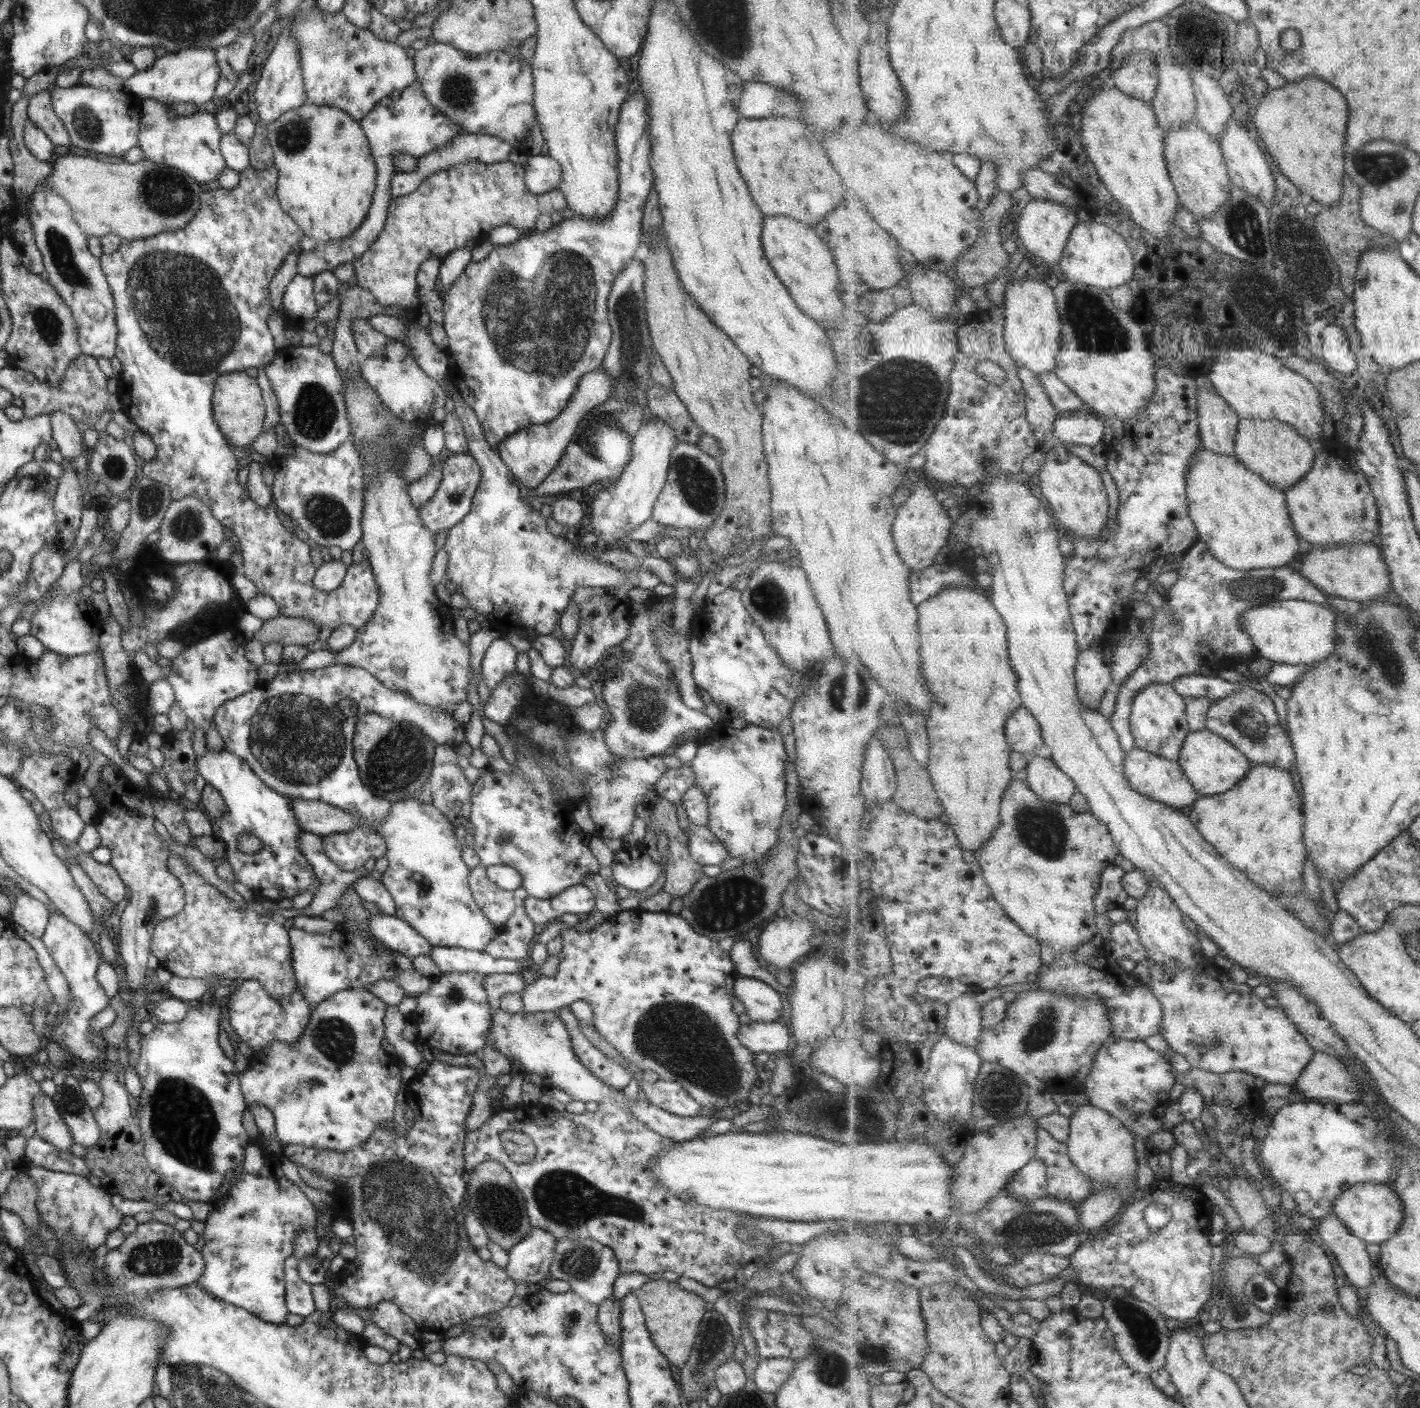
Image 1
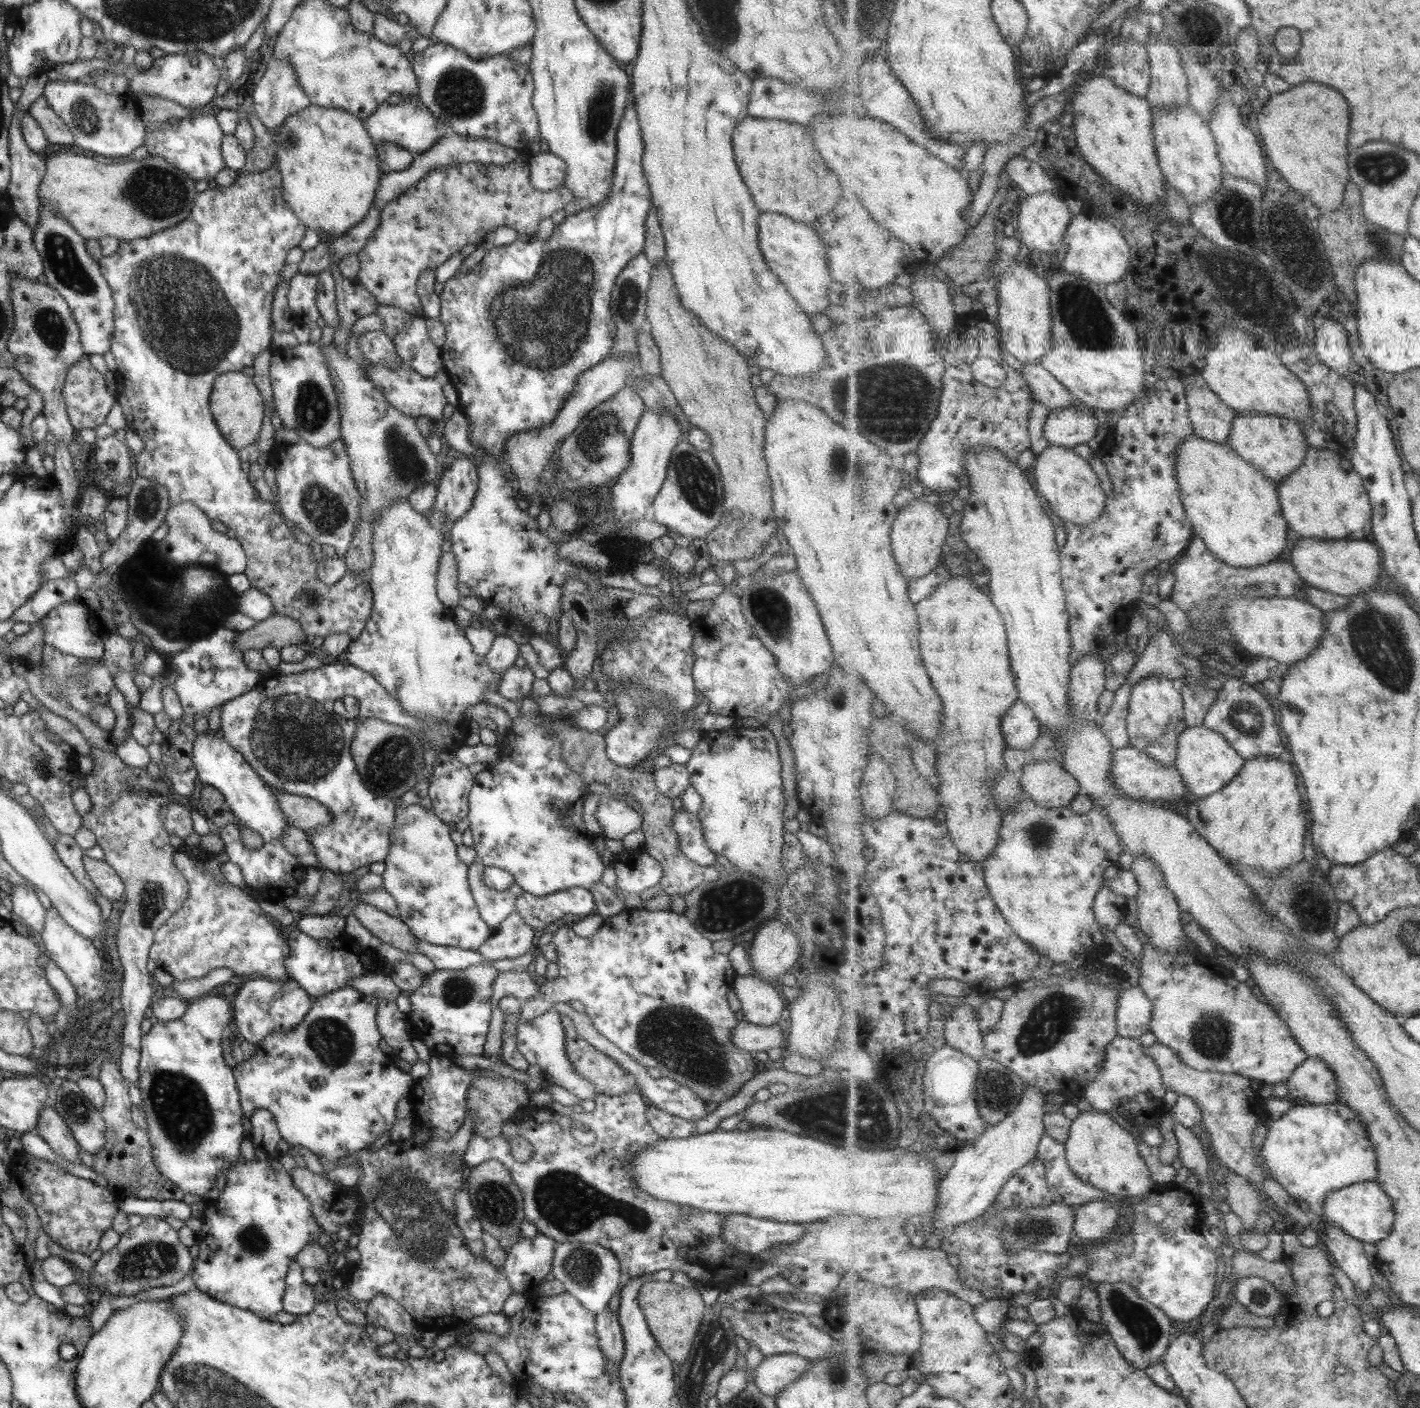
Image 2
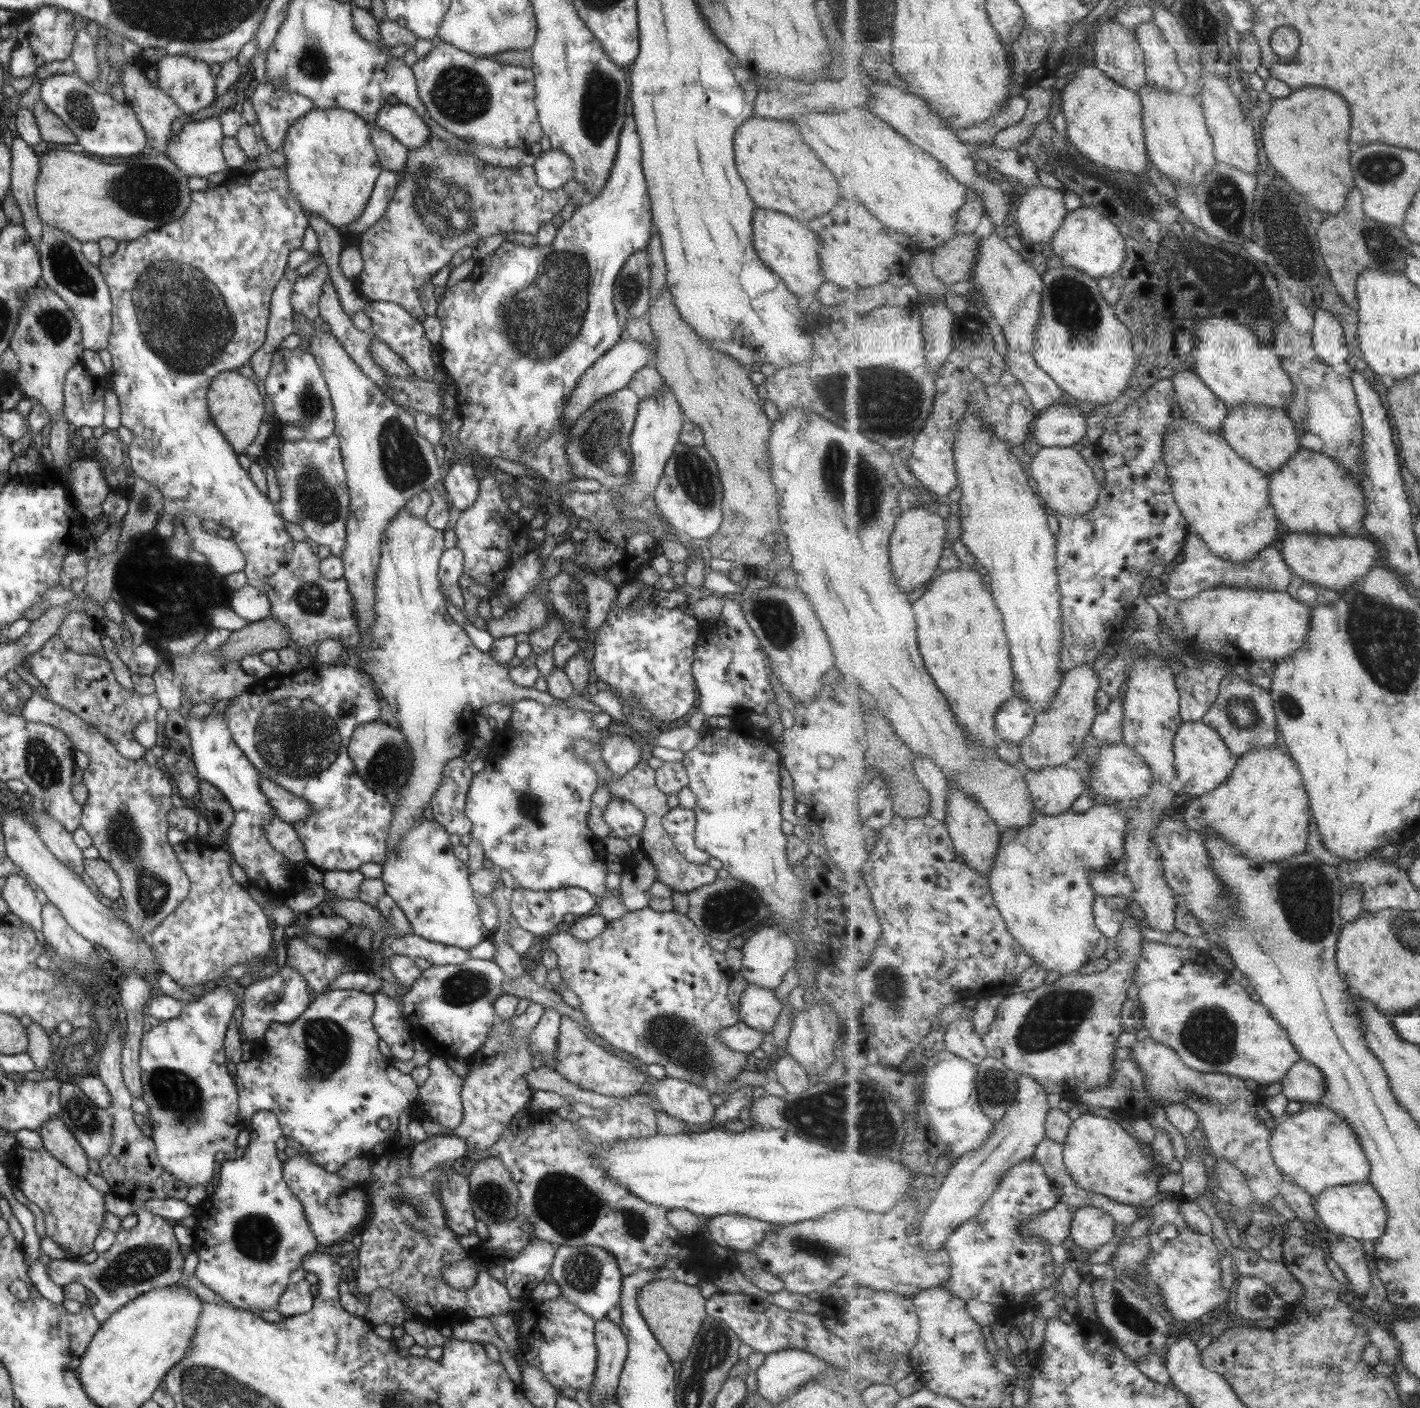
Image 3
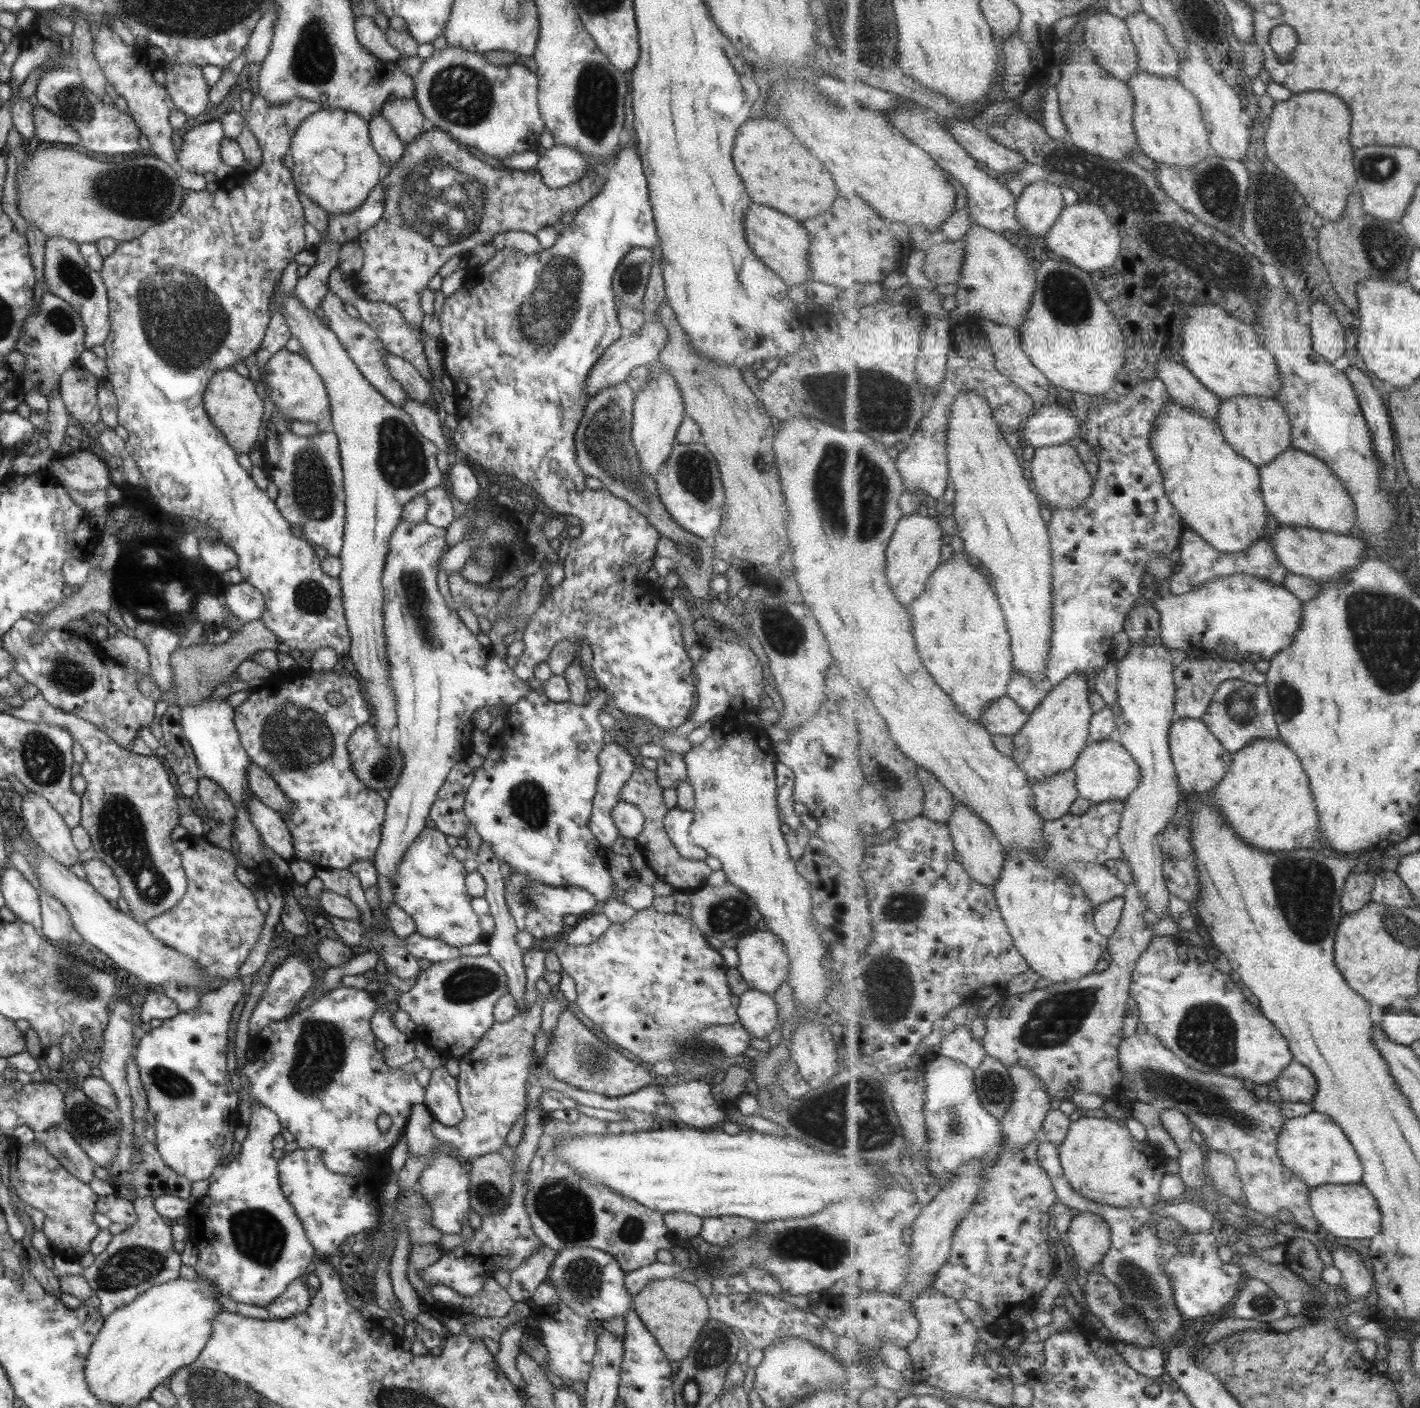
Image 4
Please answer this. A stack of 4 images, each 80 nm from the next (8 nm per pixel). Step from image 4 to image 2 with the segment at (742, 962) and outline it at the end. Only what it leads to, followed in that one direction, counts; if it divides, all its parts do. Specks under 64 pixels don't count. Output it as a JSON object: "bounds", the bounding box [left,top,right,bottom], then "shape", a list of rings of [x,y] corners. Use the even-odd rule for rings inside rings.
{"bounds":[747,917,803,987],"shape":[[[780,917],[756,929],[747,948],[752,976],[778,987],[780,977],[795,970],[795,960],[803,951],[796,933]]]}

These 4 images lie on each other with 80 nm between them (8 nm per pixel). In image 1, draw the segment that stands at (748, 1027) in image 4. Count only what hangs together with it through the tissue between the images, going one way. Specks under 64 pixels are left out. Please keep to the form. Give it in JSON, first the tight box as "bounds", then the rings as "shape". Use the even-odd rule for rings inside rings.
{"bounds":[732,976,781,1022],"shape":[[[737,976],[732,986],[732,996],[743,1004],[744,1013],[753,1022],[773,1022],[781,1015],[781,991],[763,981]]]}

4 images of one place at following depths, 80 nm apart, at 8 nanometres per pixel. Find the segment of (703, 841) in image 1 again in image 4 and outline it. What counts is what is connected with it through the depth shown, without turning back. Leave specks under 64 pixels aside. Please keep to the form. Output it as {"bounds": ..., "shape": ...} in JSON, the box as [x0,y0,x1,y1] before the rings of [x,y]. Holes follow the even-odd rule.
{"bounds":[663,806,706,860],"shape":[[[676,806],[668,810],[663,818],[663,826],[666,836],[677,853],[685,859],[704,860],[706,853],[694,846],[688,834],[689,824],[692,822],[692,813],[683,811]]]}

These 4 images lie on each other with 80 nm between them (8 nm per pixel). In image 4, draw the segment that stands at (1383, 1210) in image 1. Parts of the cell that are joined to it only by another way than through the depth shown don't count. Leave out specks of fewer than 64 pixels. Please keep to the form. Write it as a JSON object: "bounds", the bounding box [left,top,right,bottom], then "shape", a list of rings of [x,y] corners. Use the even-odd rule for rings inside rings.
{"bounds":[1310,1181,1383,1240],"shape":[[[1363,1181],[1351,1185],[1321,1185],[1310,1190],[1310,1202],[1320,1226],[1329,1235],[1362,1240],[1372,1239],[1383,1230],[1383,1210]]]}

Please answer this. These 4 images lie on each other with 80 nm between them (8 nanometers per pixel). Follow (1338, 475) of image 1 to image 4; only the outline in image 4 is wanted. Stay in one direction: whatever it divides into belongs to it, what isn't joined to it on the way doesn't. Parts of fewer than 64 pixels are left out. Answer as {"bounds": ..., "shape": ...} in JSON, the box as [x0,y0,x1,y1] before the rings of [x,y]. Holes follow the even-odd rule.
{"bounds":[1260,447,1356,534],"shape":[[[1293,447],[1282,452],[1269,466],[1261,466],[1260,470],[1265,504],[1270,515],[1280,524],[1337,534],[1355,534],[1356,502],[1348,486],[1333,473],[1333,468],[1325,460]]]}

